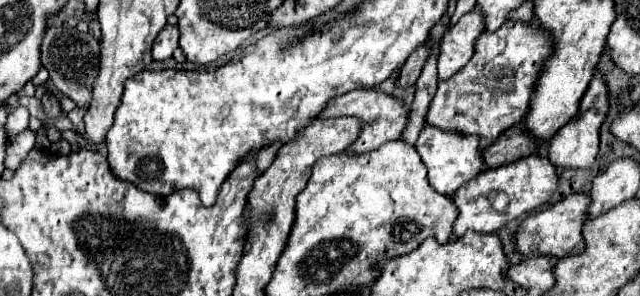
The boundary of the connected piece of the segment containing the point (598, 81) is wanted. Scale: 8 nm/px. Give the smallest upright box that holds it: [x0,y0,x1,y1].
[547,73,607,169]

